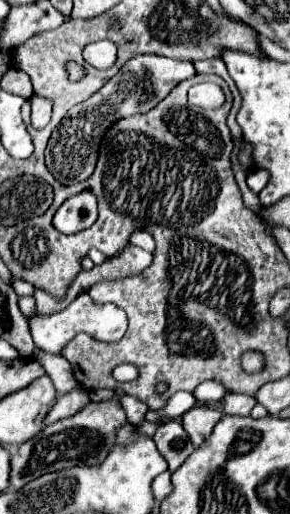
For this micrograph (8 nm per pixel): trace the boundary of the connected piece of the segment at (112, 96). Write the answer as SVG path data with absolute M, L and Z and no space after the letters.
M137 55L133 59L129 59L117 75L113 75L97 93L93 93L87 101L83 103L77 103L75 107L71 107L67 111L67 115L61 119L61 123L53 129L51 133L51 139L47 143L47 149L45 149L45 165L47 169L53 173L53 177L63 183L63 185L75 185L75 183L81 183L85 181L93 169L95 169L95 163L97 163L97 153L99 153L99 143L103 139L103 135L107 133L107 129L123 119L123 117L131 117L131 115L141 115L145 111L151 111L159 101L163 101L169 91L179 85L181 81L189 79L195 75L195 69L197 73L217 73L221 75L233 97L235 97L235 103L233 103L233 113L231 117L227 119L227 125L231 129L231 135L233 135L233 143L235 143L235 151L233 151L233 171L235 171L235 179L239 183L239 189L243 193L243 201L247 201L247 207L251 207L257 215L261 213L261 201L259 197L247 187L245 183L245 173L241 173L239 169L239 163L237 163L237 151L239 151L239 145L241 145L241 127L237 125L235 121L235 113L239 111L241 107L241 95L237 91L237 85L233 83L233 79L229 77L227 73L227 67L219 61L219 59L209 59L209 61L195 61L195 67L193 63L189 61L177 61L177 59L169 59L169 57L159 57L159 55Z

